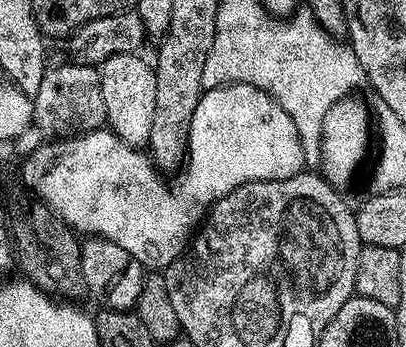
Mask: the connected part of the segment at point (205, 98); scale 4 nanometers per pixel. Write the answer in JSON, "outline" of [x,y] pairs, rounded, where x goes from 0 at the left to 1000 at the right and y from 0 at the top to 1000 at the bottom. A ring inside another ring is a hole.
{"outline":[[[539,242],[534,251],[520,254],[510,254],[500,265],[470,354],[470,366],[478,372],[478,452],[488,452],[488,464],[478,464],[478,487],[458,487],[458,545],[409,542],[404,507],[394,504],[392,490],[372,473],[362,444],[357,438],[350,444],[350,435],[313,418],[288,383],[261,366],[229,372],[224,383],[209,389],[143,401],[131,412],[113,412],[123,418],[103,418],[96,429],[79,432],[67,447],[64,467],[54,476],[54,522],[79,553],[89,556],[84,562],[116,582],[133,614],[182,666],[202,677],[239,677],[259,683],[264,695],[283,695],[296,712],[305,712],[310,723],[325,732],[350,767],[369,772],[372,764],[379,772],[372,778],[399,781],[406,764],[424,761],[446,729],[451,738],[461,726],[463,709],[490,657],[490,646],[478,640],[478,625],[490,625],[488,614],[500,625],[507,622],[510,614],[498,605],[498,591],[507,591],[507,579],[517,579],[517,556],[537,556],[537,545],[547,545],[547,533],[557,533],[557,522],[567,522],[567,510],[557,510],[557,499],[576,499],[576,510],[616,510],[616,499],[626,499],[626,510],[635,510],[643,522],[687,522],[690,516],[727,510],[732,499],[746,496],[751,478],[744,473],[754,464],[756,421],[746,418],[739,401],[734,369],[719,343],[719,331],[709,331],[709,320],[700,320],[700,308],[690,308],[685,288],[653,268],[640,251],[621,251],[618,245]],[[606,383],[616,383],[616,395],[626,395],[626,406],[606,406]],[[606,441],[626,441],[626,464],[606,464]]]}

